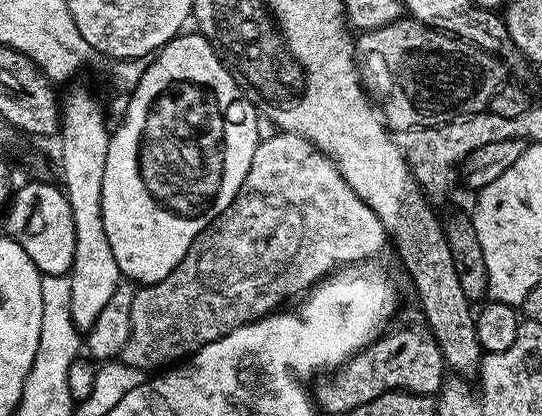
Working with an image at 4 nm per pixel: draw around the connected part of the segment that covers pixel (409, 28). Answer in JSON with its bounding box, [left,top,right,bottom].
[356,18,508,130]

